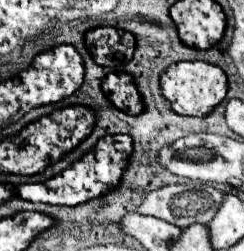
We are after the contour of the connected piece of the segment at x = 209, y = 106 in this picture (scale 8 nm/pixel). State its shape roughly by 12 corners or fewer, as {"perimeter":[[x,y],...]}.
{"perimeter":[[175,62],[161,94],[181,116],[207,116],[227,94],[209,62]]}

